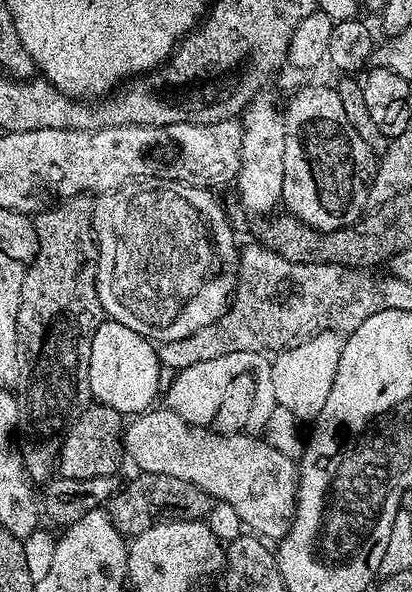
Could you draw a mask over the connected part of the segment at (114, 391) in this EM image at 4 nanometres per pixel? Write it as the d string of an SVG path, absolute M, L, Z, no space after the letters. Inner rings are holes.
M102 320L91 339L89 360L89 391L98 405L106 405L123 415L140 415L154 404L157 392L162 392L163 366L159 349L149 338L123 327L118 321Z

